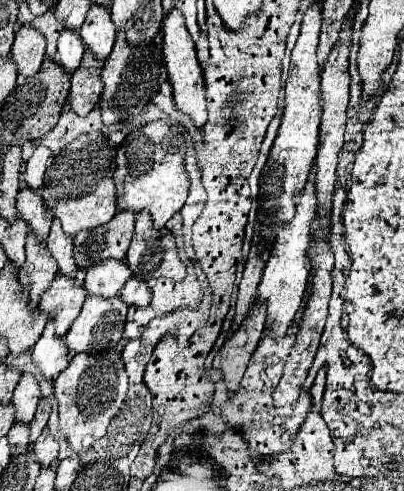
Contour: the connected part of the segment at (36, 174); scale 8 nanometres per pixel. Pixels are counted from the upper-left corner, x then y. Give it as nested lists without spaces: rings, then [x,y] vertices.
[[[39,145],[31,159],[27,161],[25,165],[25,181],[27,185],[31,187],[31,191],[39,191],[41,185],[43,185],[43,175],[45,175],[45,169],[47,169],[47,161],[51,157],[51,151],[45,147],[45,145]]]

